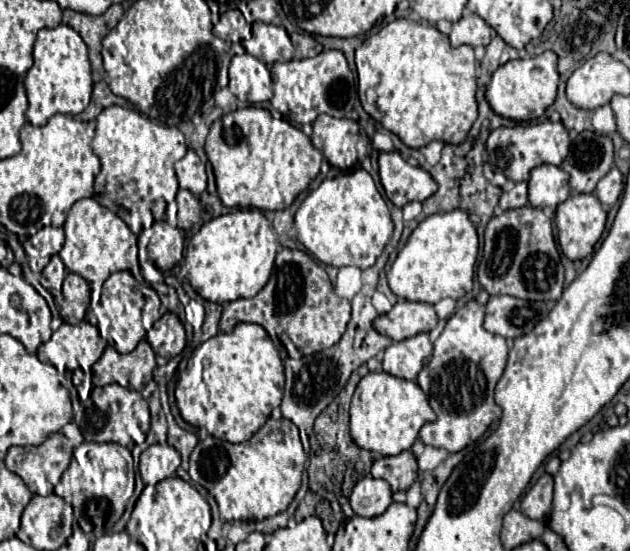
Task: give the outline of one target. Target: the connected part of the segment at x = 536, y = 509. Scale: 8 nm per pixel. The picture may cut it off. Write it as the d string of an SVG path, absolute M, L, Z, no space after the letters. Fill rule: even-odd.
M543 474L521 498L521 512L531 520L547 522L551 512L551 500L553 500L553 478L549 474Z

